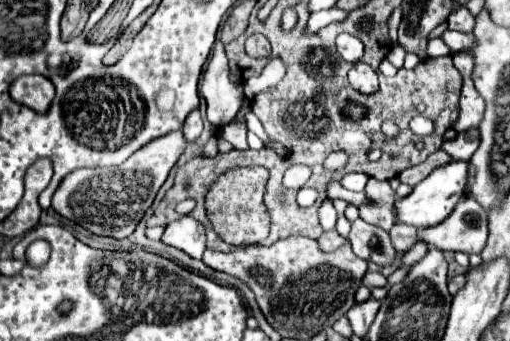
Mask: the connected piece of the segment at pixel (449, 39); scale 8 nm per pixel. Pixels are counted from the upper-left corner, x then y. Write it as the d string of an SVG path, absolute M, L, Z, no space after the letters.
M447 29L443 35L443 41L449 45L453 53L457 51L473 51L473 33L457 33Z

